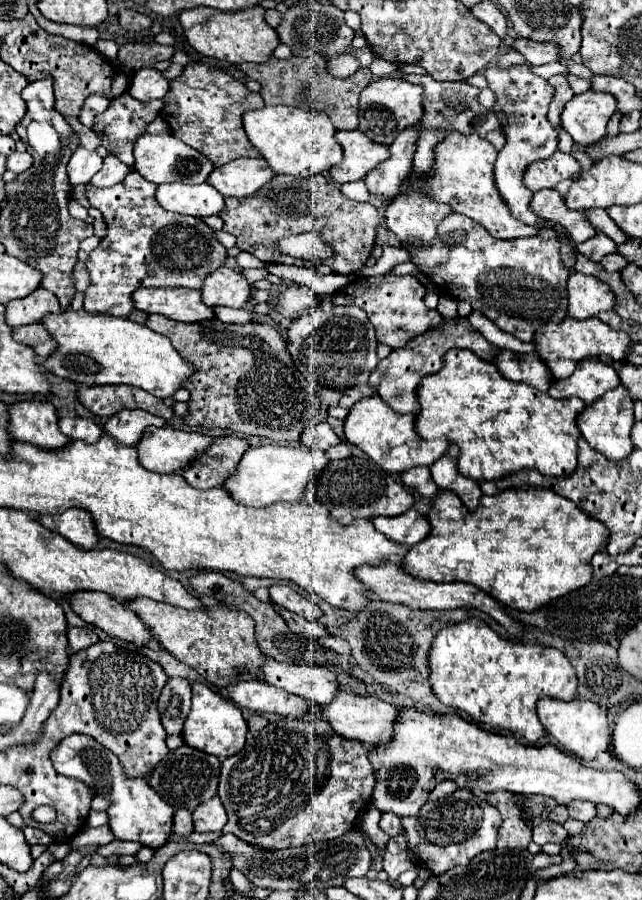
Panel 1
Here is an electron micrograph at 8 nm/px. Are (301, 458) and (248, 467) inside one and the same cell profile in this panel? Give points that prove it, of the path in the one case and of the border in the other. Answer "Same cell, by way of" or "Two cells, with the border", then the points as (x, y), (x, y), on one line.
Same cell, by way of (275, 469)

